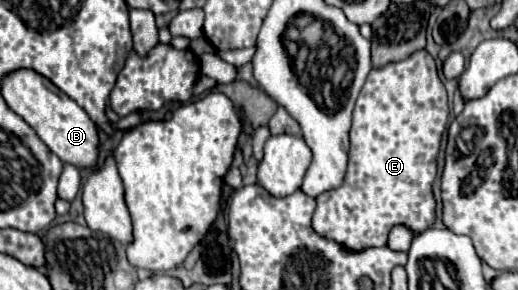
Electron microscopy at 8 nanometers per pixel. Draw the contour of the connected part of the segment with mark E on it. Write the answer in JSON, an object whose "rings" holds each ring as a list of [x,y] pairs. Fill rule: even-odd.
{"rings":[[[419,50],[407,60],[391,62],[385,68],[371,68],[353,110],[349,162],[343,184],[337,190],[327,190],[315,198],[317,208],[311,220],[313,230],[331,242],[361,252],[375,246],[387,246],[387,236],[393,226],[401,224],[409,228],[413,236],[431,228],[435,222],[433,182],[437,176],[437,154],[447,118],[447,92],[439,78],[435,60],[427,50]]]}

